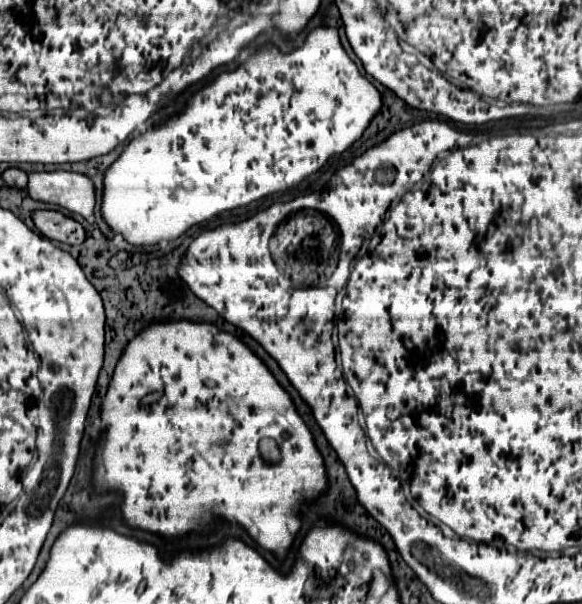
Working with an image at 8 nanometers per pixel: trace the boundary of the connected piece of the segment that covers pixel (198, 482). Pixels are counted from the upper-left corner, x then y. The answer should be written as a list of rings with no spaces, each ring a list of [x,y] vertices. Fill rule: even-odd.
[[[171,321],[171,323],[155,323],[153,327],[143,329],[143,333],[139,333],[135,339],[131,339],[131,343],[125,347],[113,379],[109,383],[109,391],[103,403],[103,411],[101,411],[101,421],[105,425],[105,433],[101,435],[99,443],[97,443],[97,457],[95,457],[95,487],[97,491],[101,489],[117,489],[125,495],[123,503],[121,503],[121,511],[125,521],[131,527],[139,527],[145,531],[153,531],[153,533],[161,533],[167,537],[179,537],[185,535],[189,531],[209,531],[215,519],[225,519],[225,521],[233,521],[239,523],[243,529],[247,529],[247,533],[265,549],[269,549],[271,553],[275,553],[279,559],[283,559],[293,543],[295,533],[301,527],[301,521],[297,517],[299,507],[305,499],[313,499],[319,493],[325,491],[327,487],[327,479],[325,479],[325,467],[323,467],[323,459],[313,443],[313,435],[307,429],[307,425],[303,423],[303,419],[299,417],[291,397],[287,395],[287,391],[283,391],[283,387],[275,381],[275,377],[269,373],[269,369],[263,365],[263,361],[249,349],[245,347],[235,335],[225,333],[221,329],[217,329],[211,323],[191,323],[191,321]],[[261,439],[273,439],[277,443],[279,449],[279,461],[267,461],[261,455],[259,449],[259,441]]]

